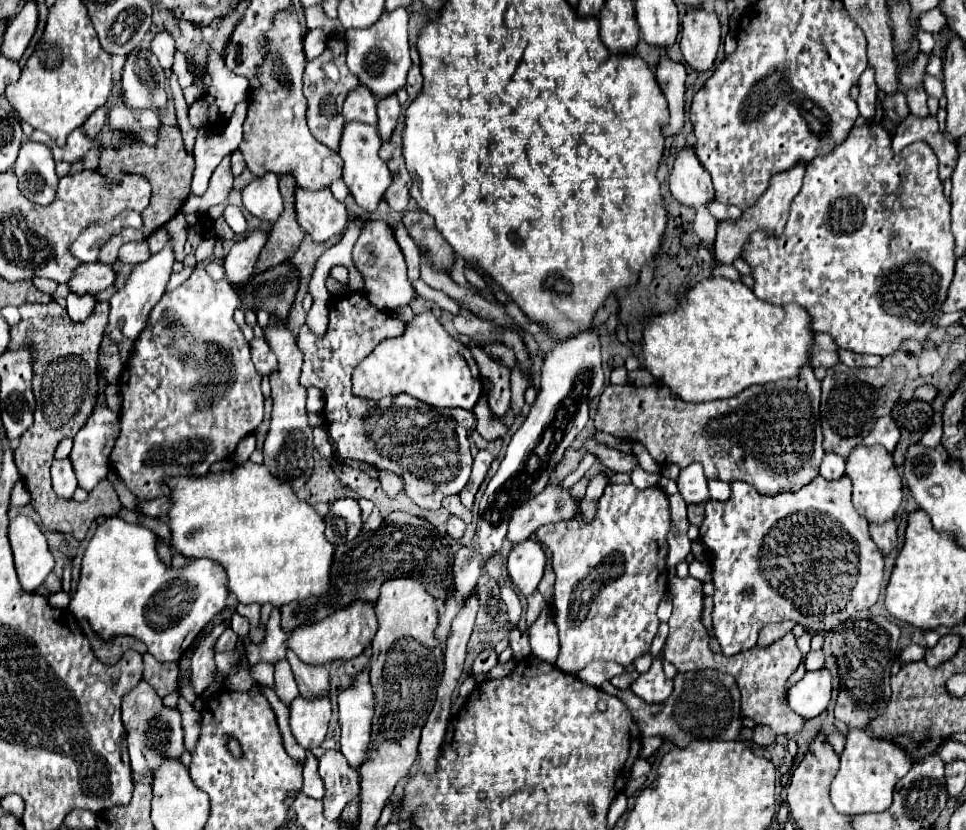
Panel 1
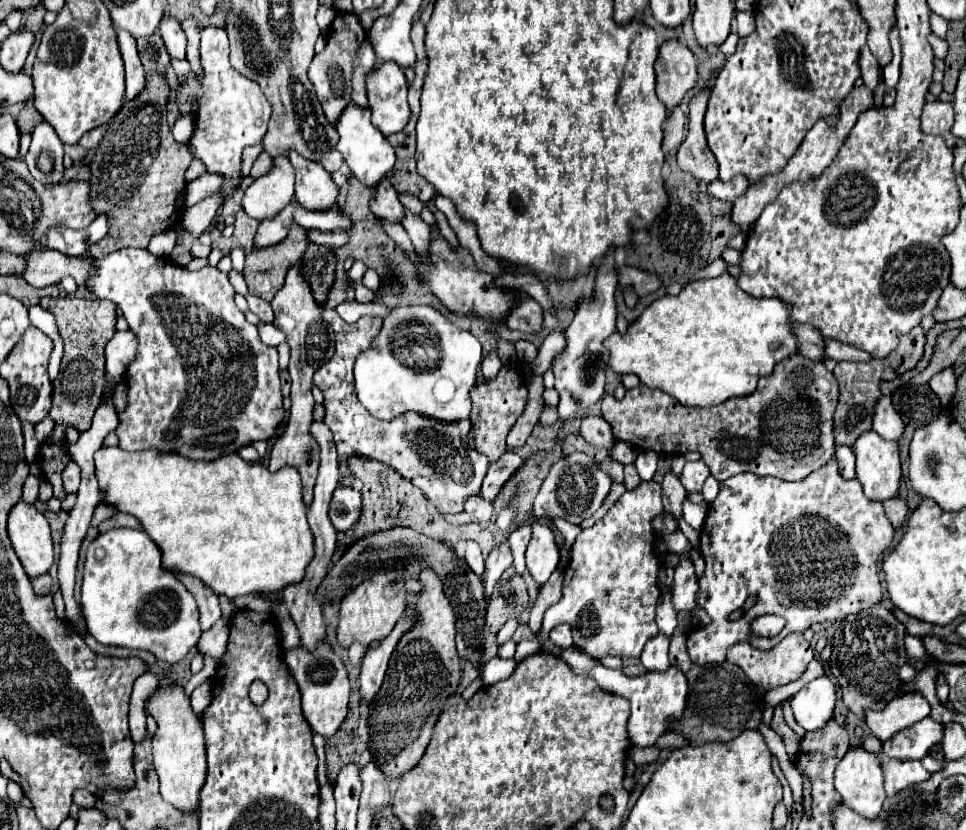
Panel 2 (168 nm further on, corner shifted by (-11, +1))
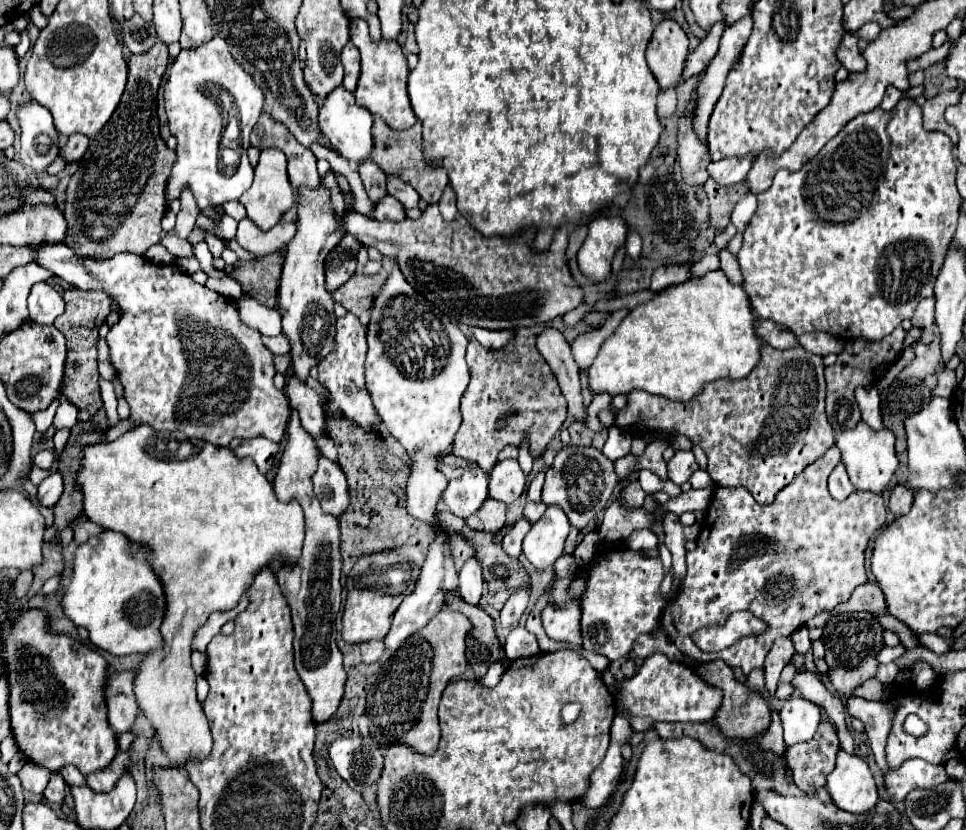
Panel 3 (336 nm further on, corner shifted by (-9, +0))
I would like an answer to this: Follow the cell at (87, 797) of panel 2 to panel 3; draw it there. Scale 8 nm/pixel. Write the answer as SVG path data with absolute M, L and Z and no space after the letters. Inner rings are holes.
M72 765L64 767L60 773L62 773L66 785L70 785L70 787L82 787L86 783L86 777L76 767L72 767Z

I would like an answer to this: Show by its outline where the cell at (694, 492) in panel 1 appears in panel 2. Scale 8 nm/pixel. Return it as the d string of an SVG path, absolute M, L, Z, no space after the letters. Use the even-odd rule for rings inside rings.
M696 460L696 462L686 462L680 476L682 476L680 482L688 492L700 492L704 480L710 476L710 470L706 470L706 464L702 460Z

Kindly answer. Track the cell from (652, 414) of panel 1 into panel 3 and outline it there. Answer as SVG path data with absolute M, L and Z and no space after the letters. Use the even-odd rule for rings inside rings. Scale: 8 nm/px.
M764 347L762 359L758 367L742 381L718 379L708 383L694 401L678 403L660 395L650 395L646 391L628 393L628 403L624 409L614 409L614 425L622 431L630 431L634 435L646 437L670 437L670 435L686 435L694 445L702 447L708 457L708 475L716 485L722 487L746 487L758 503L772 503L774 495L780 487L786 487L808 467L832 447L834 429L830 427L824 411L826 397L826 379L822 357L808 353L802 347L794 349L774 349Z

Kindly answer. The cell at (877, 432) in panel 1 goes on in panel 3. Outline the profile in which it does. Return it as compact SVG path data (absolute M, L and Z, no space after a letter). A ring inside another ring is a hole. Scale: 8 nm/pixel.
M858 387L856 401L858 401L860 411L862 411L862 421L868 423L876 431L884 429L882 411L880 411L880 395L878 395L876 387Z

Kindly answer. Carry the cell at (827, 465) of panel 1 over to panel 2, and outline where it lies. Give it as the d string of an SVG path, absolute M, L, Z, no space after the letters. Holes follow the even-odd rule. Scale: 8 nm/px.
M838 446L836 448L836 458L838 458L838 466L840 466L842 478L852 480L854 478L854 452L852 452L852 448Z

